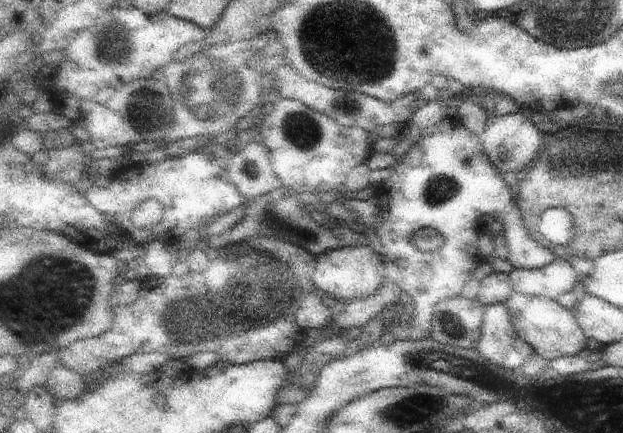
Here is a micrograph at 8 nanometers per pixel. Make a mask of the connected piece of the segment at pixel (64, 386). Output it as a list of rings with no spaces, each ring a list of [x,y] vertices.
[[[62,365],[49,373],[44,386],[52,393],[55,399],[60,400],[75,399],[86,390],[82,375]]]

